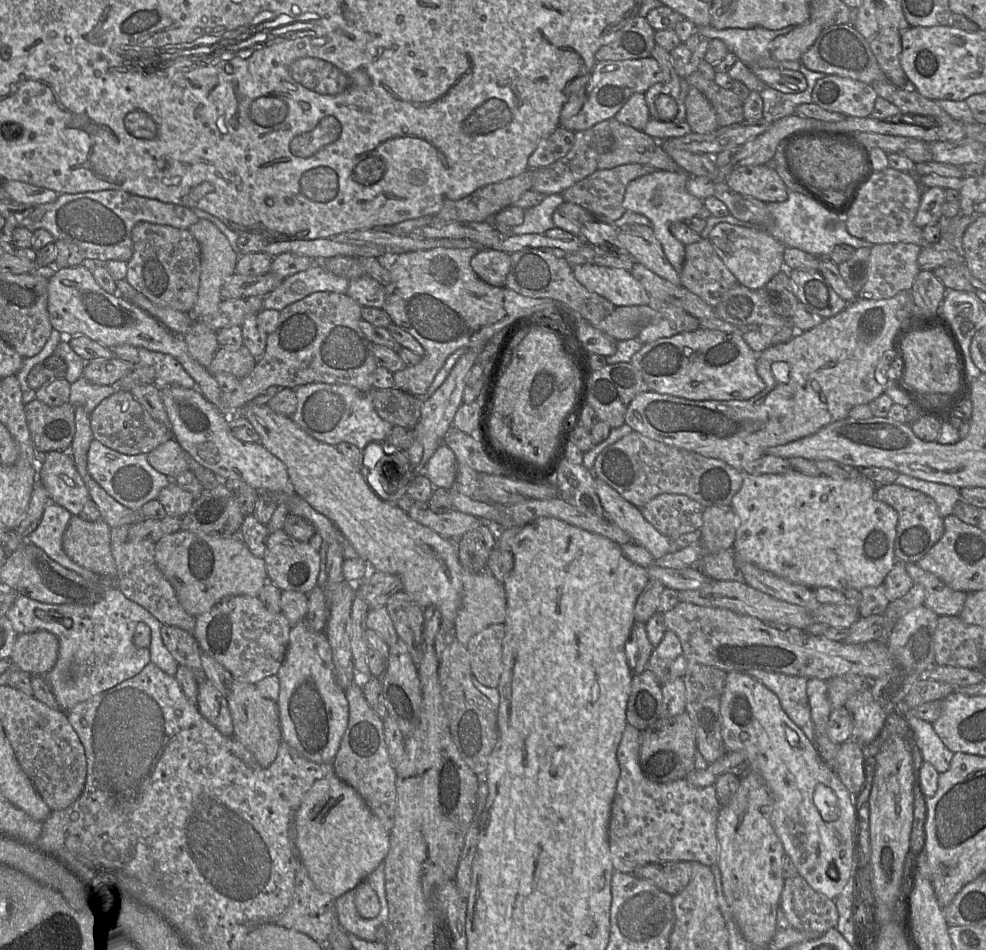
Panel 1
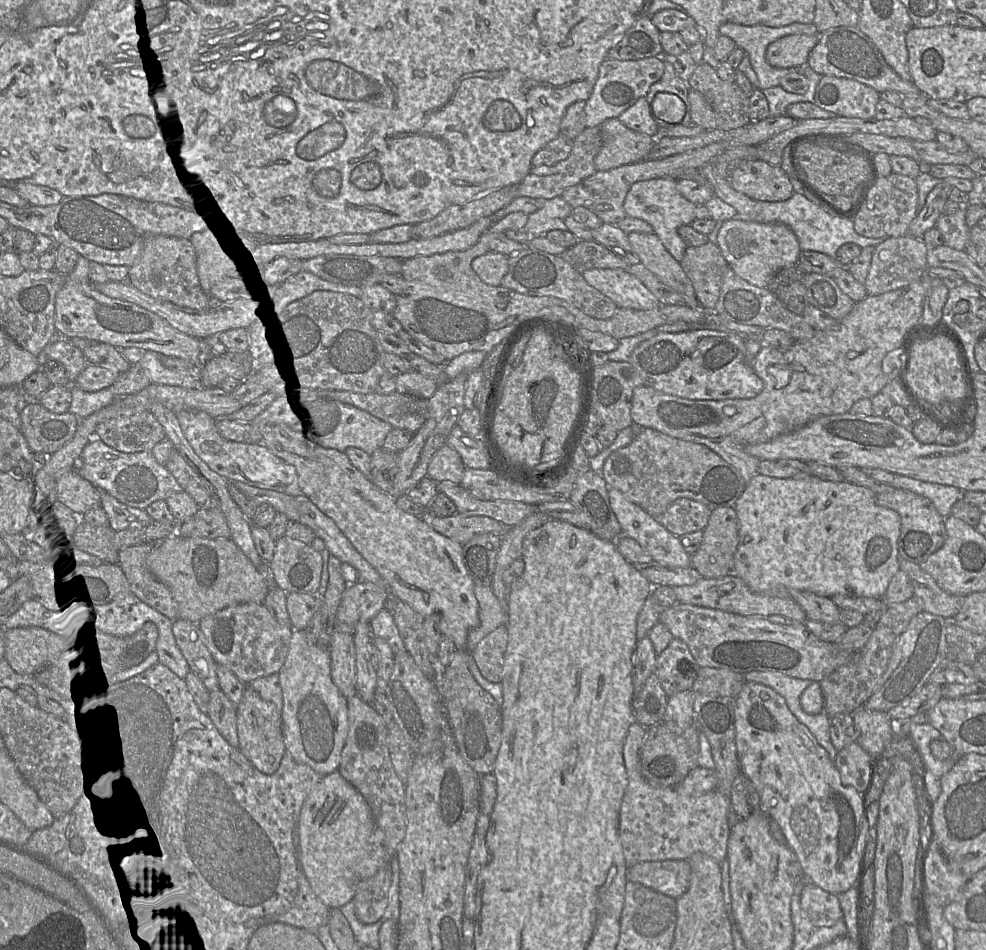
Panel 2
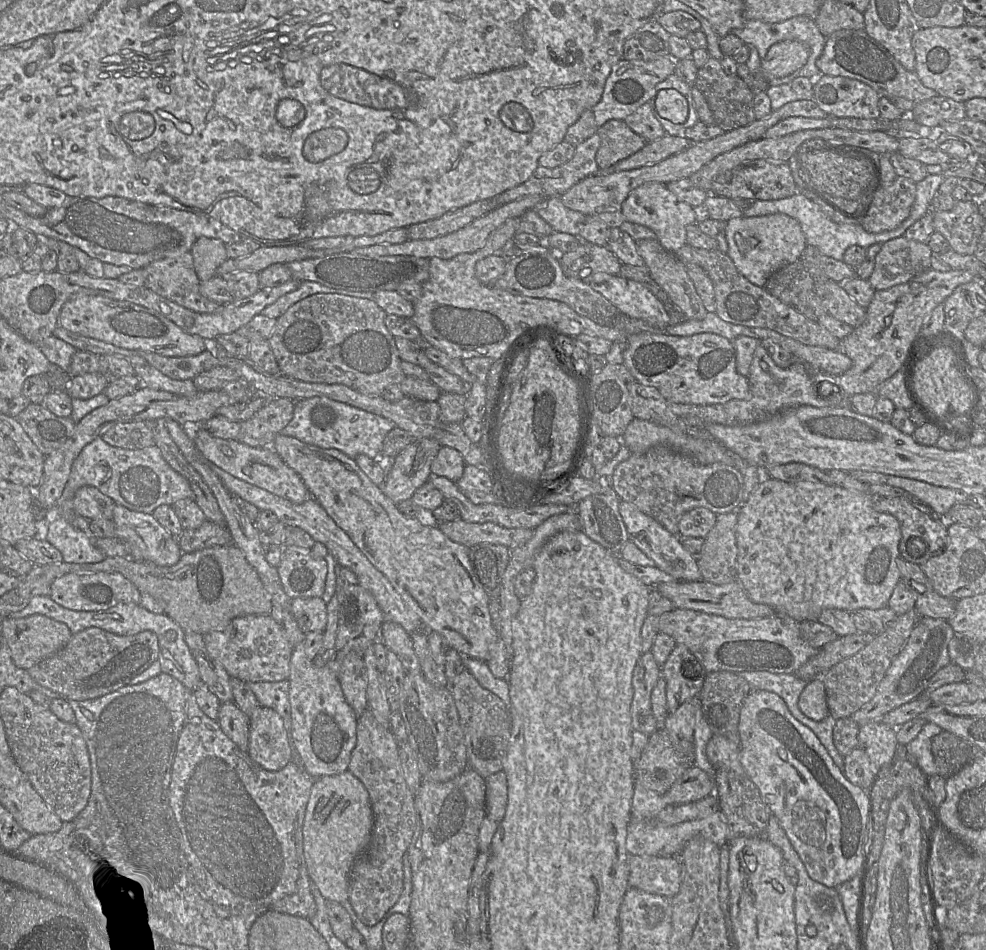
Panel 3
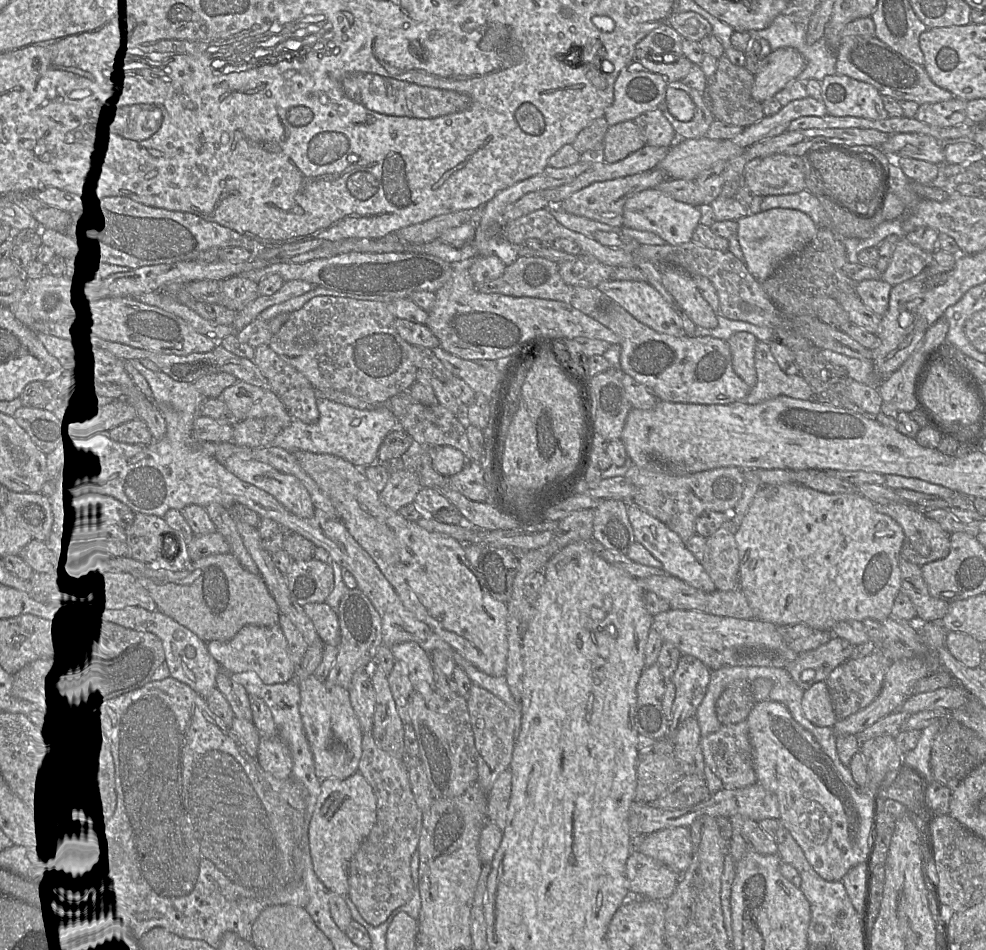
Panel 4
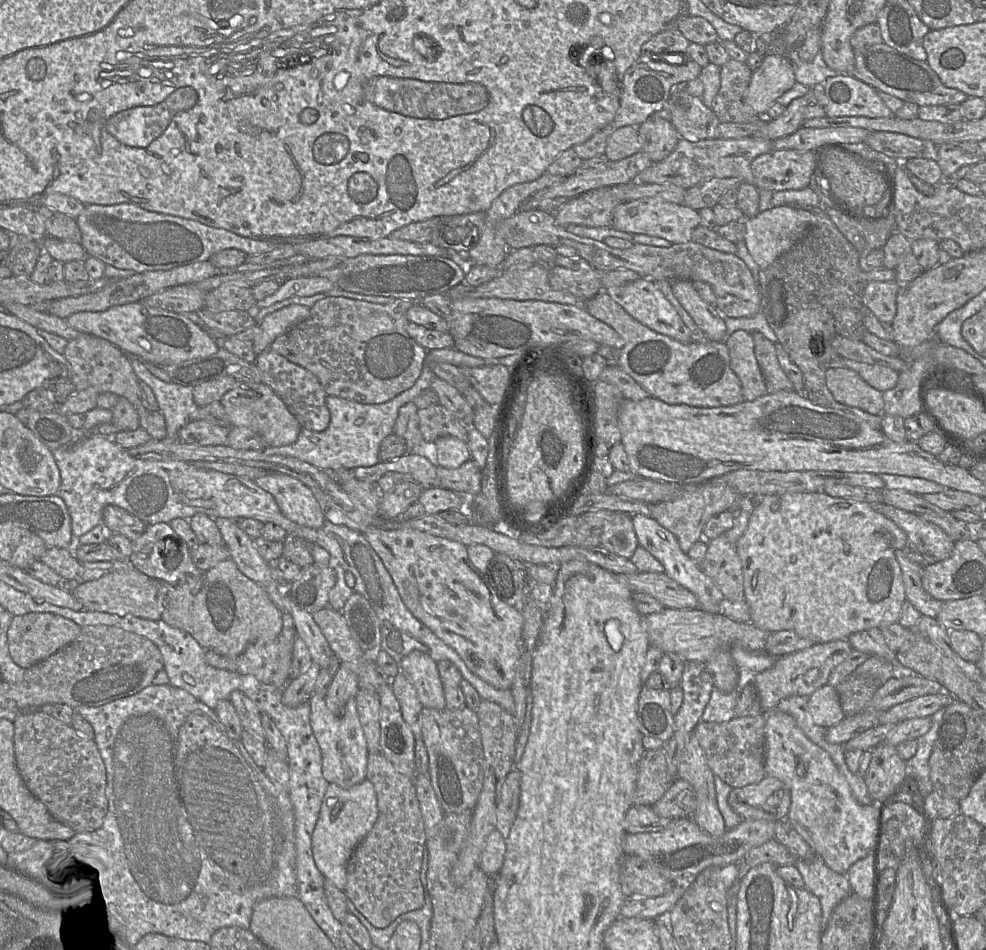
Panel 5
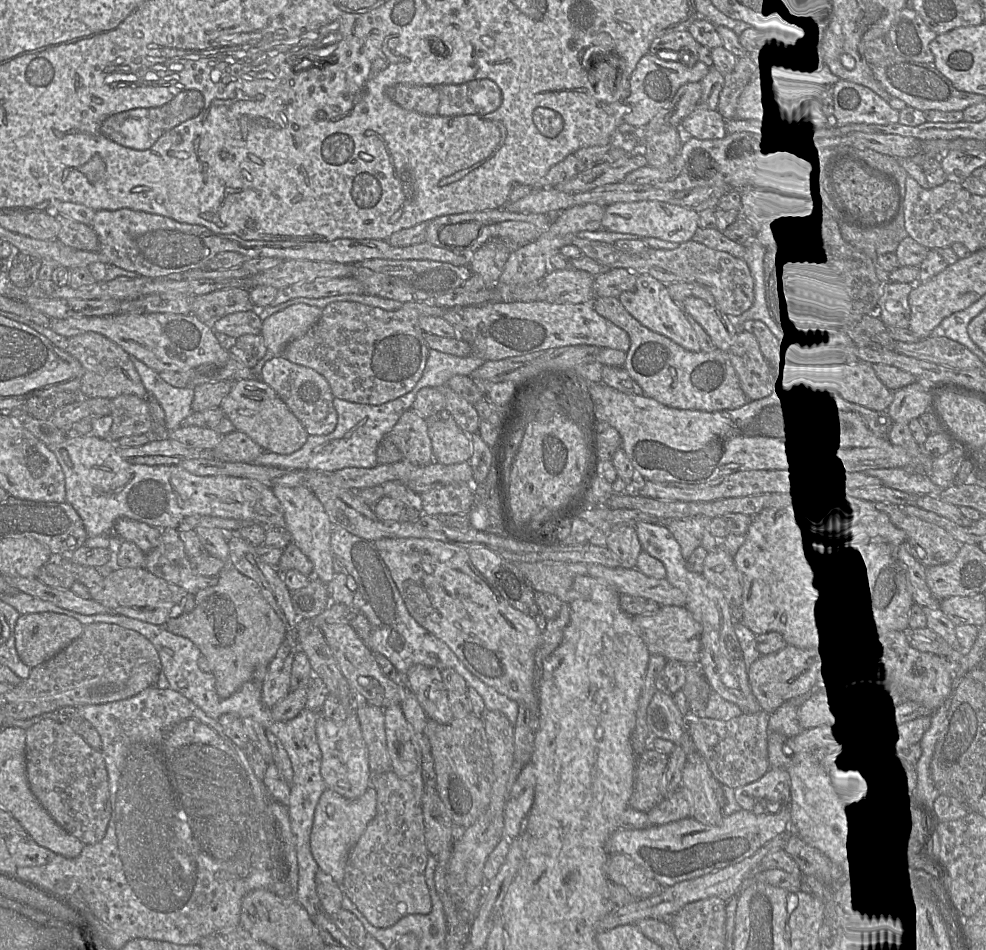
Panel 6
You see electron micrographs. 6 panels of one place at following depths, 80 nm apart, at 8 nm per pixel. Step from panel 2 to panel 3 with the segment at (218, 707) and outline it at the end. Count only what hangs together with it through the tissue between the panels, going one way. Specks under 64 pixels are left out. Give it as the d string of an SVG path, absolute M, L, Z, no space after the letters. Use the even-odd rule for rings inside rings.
M232 701L221 703L218 723L222 731L237 745L248 753L249 717Z

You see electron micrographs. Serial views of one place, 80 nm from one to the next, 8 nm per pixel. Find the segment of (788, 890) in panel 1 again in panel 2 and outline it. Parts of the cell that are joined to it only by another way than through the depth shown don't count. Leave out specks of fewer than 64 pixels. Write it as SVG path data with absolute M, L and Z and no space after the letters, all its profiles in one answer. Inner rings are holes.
M807 882L800 895L801 908L816 927L830 927L843 919L838 896L812 882Z

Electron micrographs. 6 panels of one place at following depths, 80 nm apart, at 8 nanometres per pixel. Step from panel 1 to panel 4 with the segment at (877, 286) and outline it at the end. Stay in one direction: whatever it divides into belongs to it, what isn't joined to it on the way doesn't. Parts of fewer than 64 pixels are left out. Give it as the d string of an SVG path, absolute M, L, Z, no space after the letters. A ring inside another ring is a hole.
M900 238L887 269L881 275L881 280L895 286L915 277L931 263L932 253Z

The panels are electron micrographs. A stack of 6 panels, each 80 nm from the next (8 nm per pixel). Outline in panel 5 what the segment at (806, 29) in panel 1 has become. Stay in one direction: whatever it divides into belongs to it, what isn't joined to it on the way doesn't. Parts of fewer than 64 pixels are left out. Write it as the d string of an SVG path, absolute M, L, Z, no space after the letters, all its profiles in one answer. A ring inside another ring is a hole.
M767 54L762 65L753 72L745 92L745 103L755 113L765 116L777 98L796 83L794 67L783 55Z

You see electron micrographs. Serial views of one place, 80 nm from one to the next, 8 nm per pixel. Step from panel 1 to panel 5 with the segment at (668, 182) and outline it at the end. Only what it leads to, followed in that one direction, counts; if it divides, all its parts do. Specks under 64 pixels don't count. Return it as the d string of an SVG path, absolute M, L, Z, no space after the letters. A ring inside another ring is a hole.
M647 197L625 203L619 203L613 211L612 226L614 229L631 233L659 237L672 244L691 241L693 230L700 225L698 211L685 205L677 205L661 198Z

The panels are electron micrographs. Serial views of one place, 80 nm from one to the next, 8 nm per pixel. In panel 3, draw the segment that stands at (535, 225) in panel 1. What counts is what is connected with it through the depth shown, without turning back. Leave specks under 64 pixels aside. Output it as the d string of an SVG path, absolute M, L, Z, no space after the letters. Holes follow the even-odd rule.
M560 197L543 199L544 202L536 210L539 216L553 229L553 232L578 236L580 224L586 216L580 212L566 208Z

